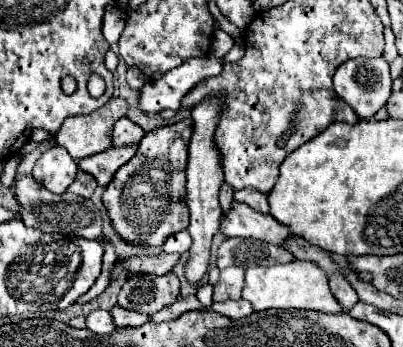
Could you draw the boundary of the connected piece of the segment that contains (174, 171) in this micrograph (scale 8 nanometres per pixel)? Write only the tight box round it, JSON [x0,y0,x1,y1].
[103,120,193,248]

